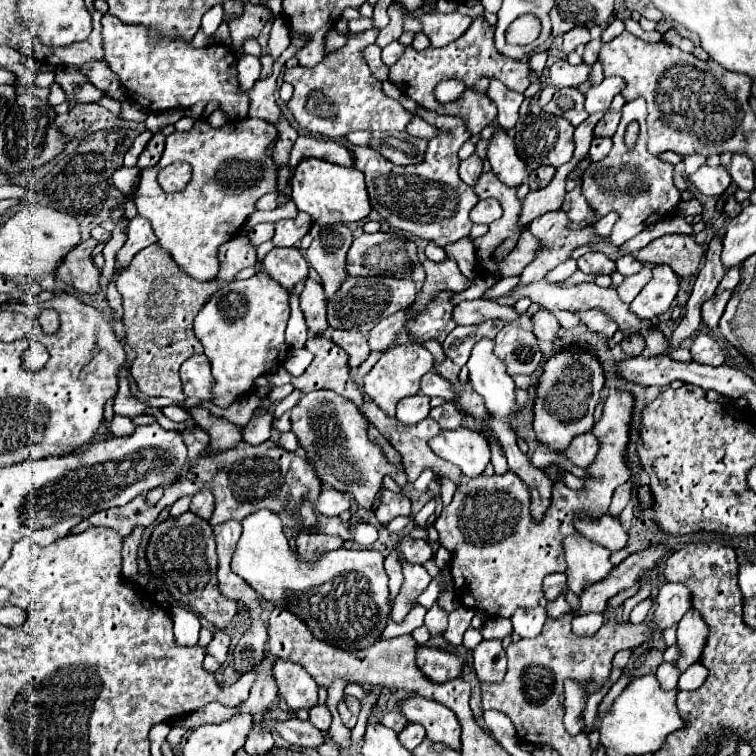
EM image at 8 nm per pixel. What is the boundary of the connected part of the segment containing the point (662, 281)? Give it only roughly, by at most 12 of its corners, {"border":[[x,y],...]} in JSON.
{"border":[[655,264],[651,280],[631,302],[639,318],[669,310],[679,276]]}

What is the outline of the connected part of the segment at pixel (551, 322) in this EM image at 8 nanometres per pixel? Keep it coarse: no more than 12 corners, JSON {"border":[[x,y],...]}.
{"border":[[549,310],[533,318],[533,332],[541,342],[555,342],[561,324]]}

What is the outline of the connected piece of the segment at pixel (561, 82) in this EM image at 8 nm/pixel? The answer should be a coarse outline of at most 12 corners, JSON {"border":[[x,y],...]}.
{"border":[[561,60],[549,66],[555,88],[579,86],[589,76],[589,66],[571,66]]}

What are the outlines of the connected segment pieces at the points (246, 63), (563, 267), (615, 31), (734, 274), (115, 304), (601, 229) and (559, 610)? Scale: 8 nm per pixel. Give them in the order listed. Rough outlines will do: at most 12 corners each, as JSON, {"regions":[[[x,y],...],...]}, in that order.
{"regions":[[[241,54],[237,60],[239,82],[251,90],[261,72],[257,56]],[[569,259],[550,271],[544,278],[560,282],[577,269],[576,260]],[[621,20],[613,22],[603,30],[601,40],[617,38],[623,32]],[[735,266],[726,271],[719,286],[734,290],[741,281],[740,269]],[[117,266],[107,284],[107,300],[113,316],[121,320],[121,294],[115,288],[115,278],[121,274]],[[610,212],[594,224],[595,232],[602,237],[610,236],[618,219]],[[561,598],[547,604],[549,618],[569,612],[569,604]]]}

